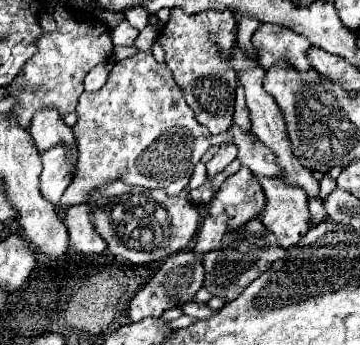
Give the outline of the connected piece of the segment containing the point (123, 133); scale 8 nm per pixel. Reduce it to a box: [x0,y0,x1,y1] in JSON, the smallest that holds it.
[59,51,283,207]

